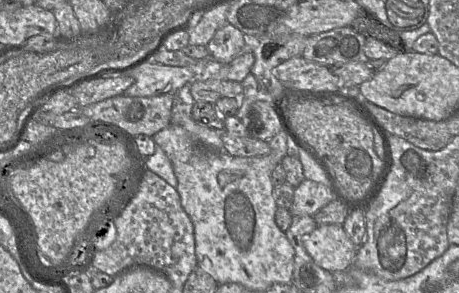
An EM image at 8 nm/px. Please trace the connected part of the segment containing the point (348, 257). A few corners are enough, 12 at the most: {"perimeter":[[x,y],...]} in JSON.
{"perimeter":[[342,225],[317,226],[303,236],[316,265],[353,266],[357,248]]}

